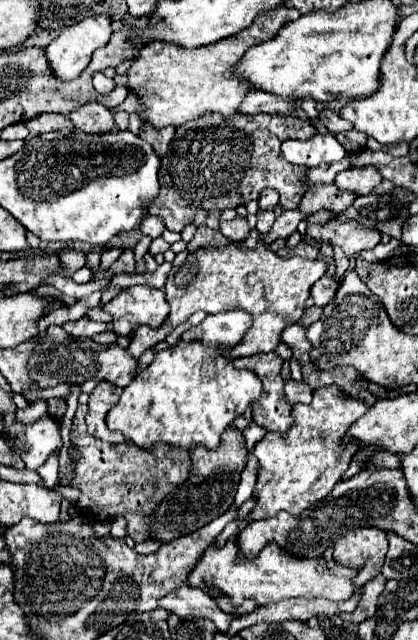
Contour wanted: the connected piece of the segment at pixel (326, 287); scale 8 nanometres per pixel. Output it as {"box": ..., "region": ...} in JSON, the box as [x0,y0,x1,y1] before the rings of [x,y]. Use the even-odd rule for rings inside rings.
{"box":[311,276,339,306],"region":[[[323,276],[319,278],[313,288],[311,288],[311,298],[317,306],[325,306],[325,302],[331,302],[333,296],[335,296],[335,290],[337,290],[339,282],[331,276]]]}

